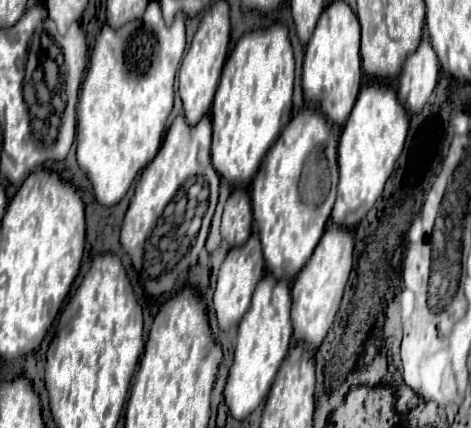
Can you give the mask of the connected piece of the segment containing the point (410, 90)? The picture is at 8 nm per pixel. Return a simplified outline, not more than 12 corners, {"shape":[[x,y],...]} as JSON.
{"shape":[[427,35],[407,57],[399,101],[413,115],[423,109],[439,77]]}

